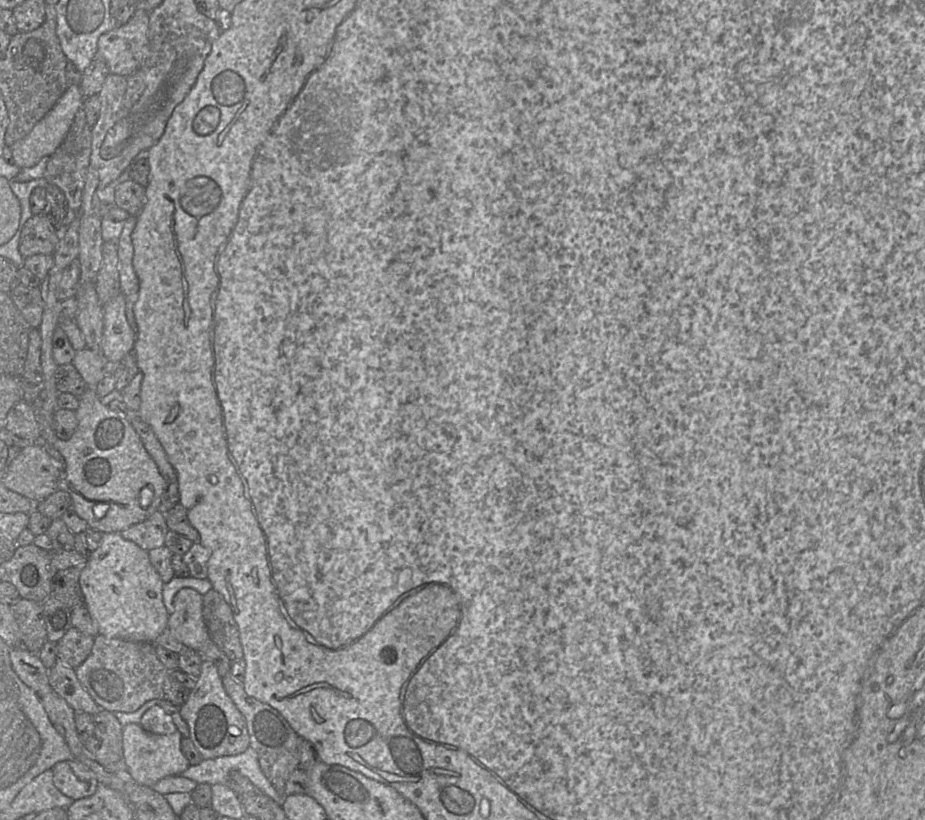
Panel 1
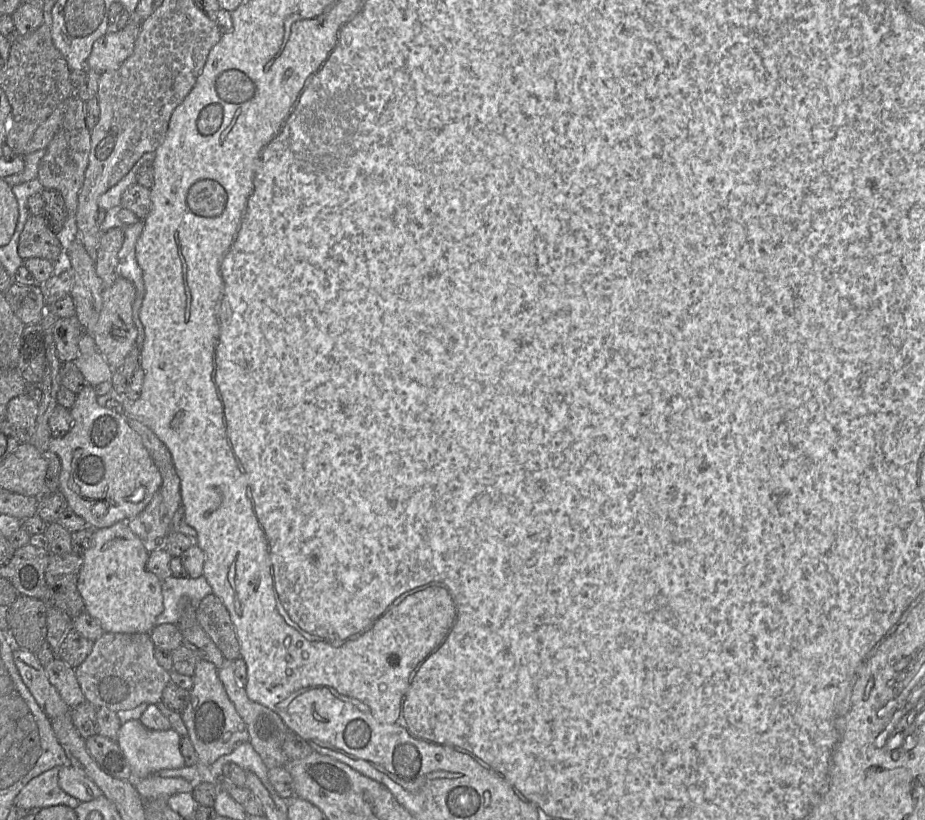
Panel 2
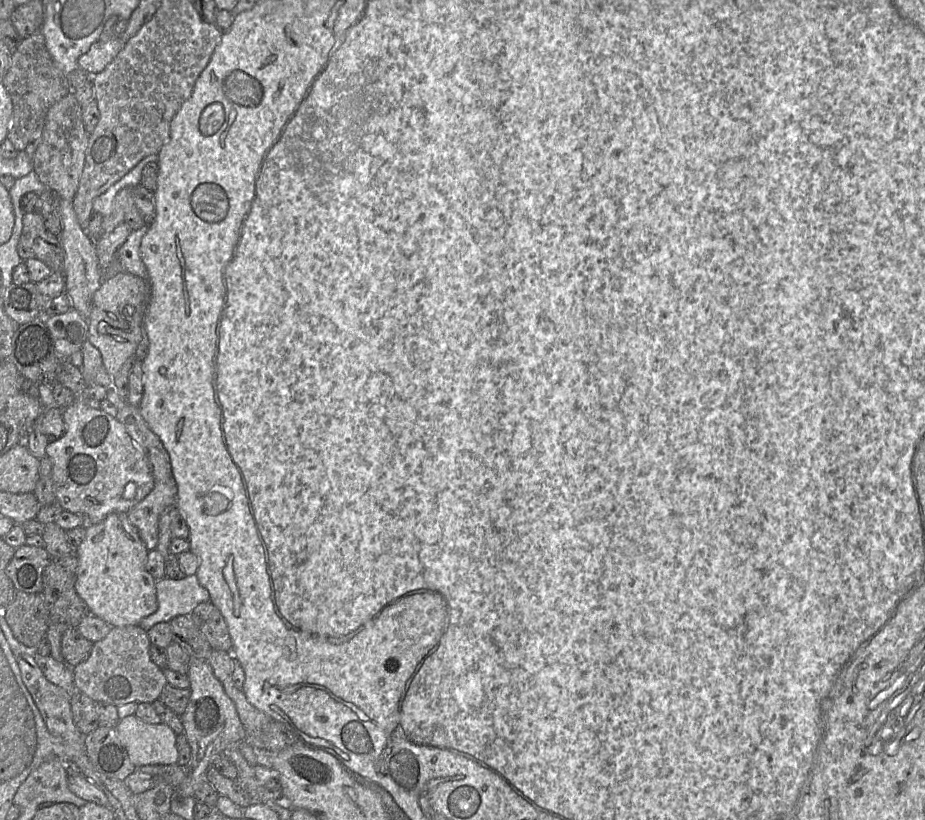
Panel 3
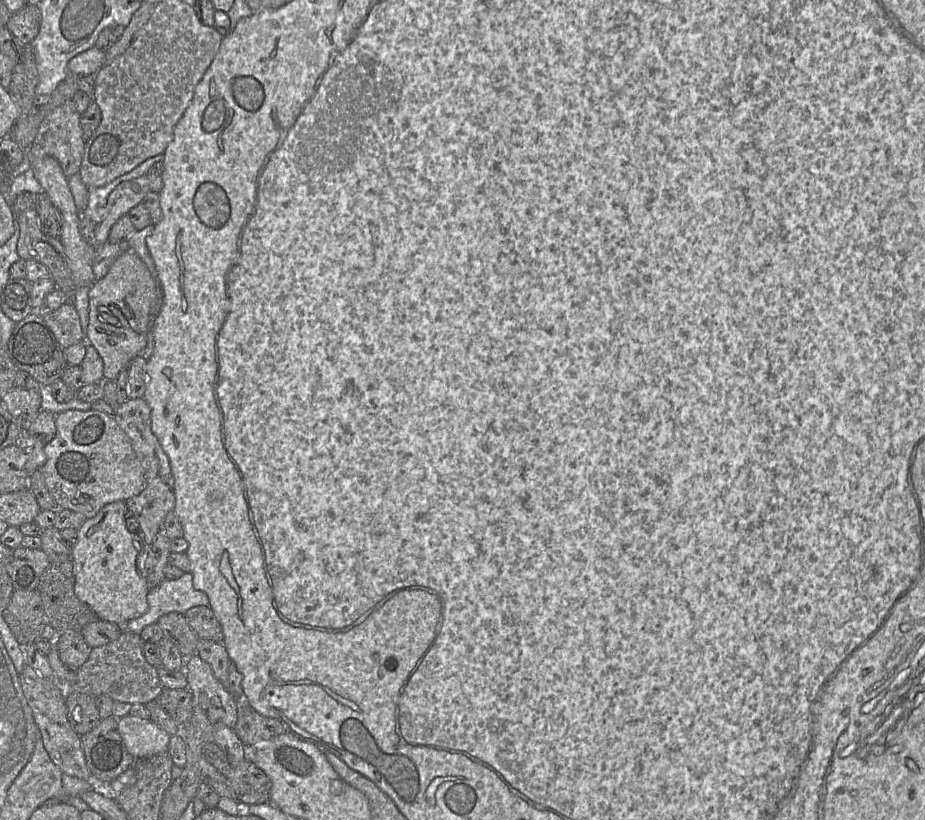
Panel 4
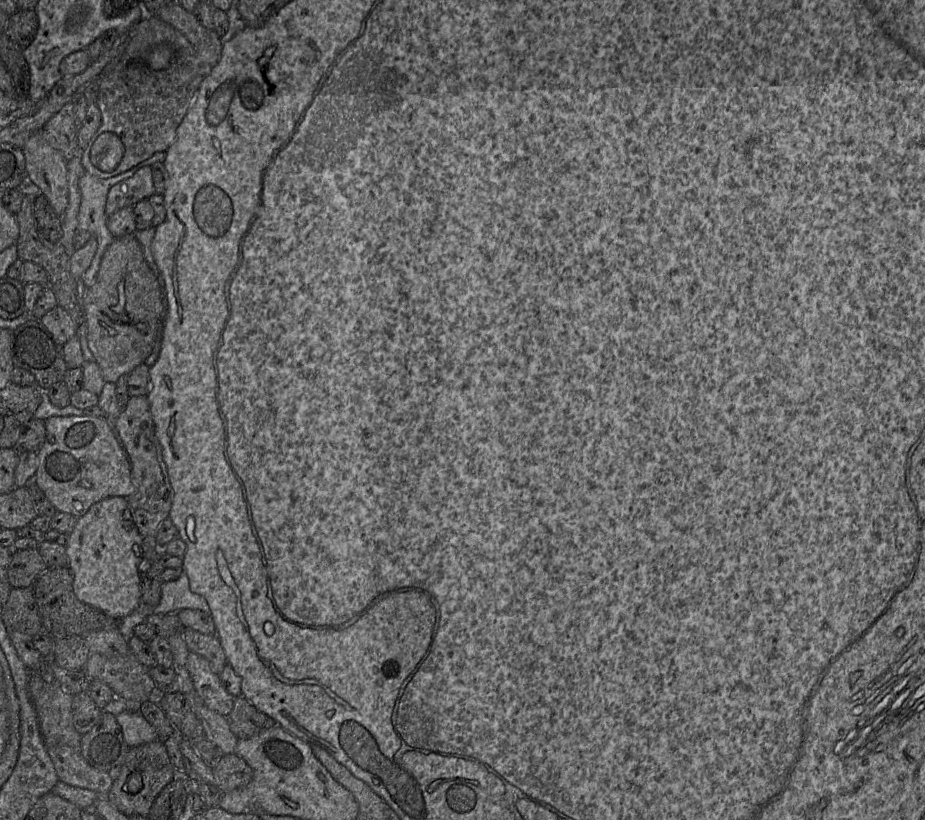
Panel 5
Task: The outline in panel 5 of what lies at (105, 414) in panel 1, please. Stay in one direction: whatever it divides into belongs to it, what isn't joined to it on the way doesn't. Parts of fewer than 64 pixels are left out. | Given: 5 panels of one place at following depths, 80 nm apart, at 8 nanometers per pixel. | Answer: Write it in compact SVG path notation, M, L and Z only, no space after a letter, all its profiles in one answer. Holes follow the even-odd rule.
M53 416L45 420L46 438L37 451L38 467L32 480L57 511L76 518L96 502L134 493L129 458L113 423L96 416Z

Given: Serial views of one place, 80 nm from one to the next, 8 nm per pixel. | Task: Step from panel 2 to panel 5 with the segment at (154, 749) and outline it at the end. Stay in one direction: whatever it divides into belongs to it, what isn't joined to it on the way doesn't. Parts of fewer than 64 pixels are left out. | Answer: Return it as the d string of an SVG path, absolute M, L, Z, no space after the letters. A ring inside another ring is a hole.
M125 710L116 716L128 747L138 746L158 739L154 727L138 711Z

